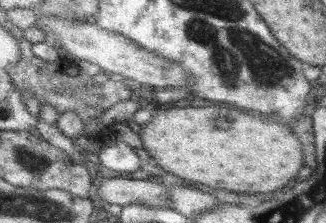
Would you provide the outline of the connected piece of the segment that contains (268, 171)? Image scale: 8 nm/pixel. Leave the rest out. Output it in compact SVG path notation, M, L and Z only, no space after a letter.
M176 107L168 110L158 109L152 120L143 125L140 136L144 148L155 161L167 172L179 175L185 181L207 183L215 189L229 189L239 197L249 194L273 193L281 190L299 175L305 167L305 149L295 131L289 131L286 123L279 118L269 119L253 117L249 113L241 113L239 107Z

